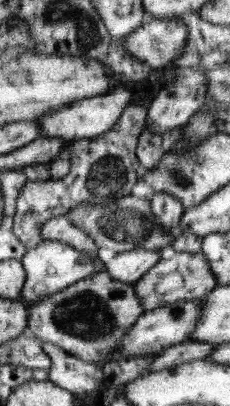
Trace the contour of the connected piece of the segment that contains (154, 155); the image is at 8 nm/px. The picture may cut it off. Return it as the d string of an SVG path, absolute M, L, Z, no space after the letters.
M147 128L141 132L138 141L137 156L140 158L141 168L153 168L156 166L169 149L180 140L181 135L177 132L158 134L150 132Z

